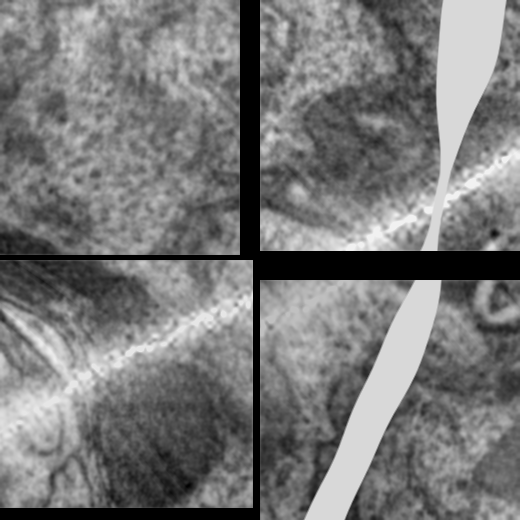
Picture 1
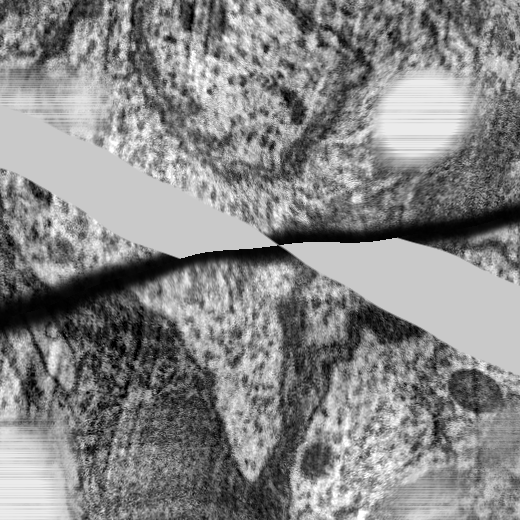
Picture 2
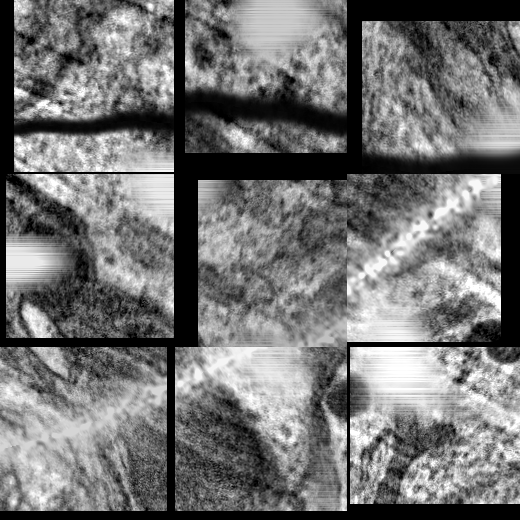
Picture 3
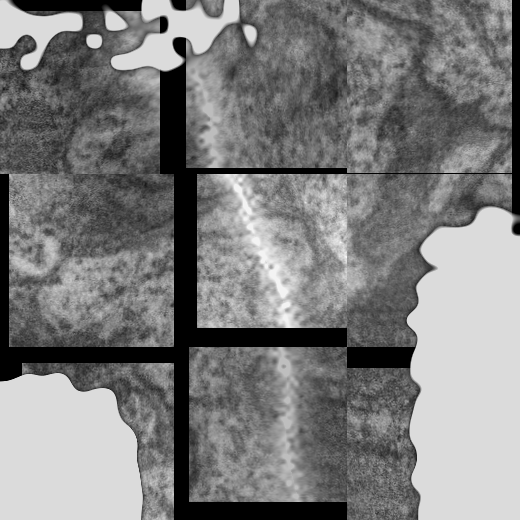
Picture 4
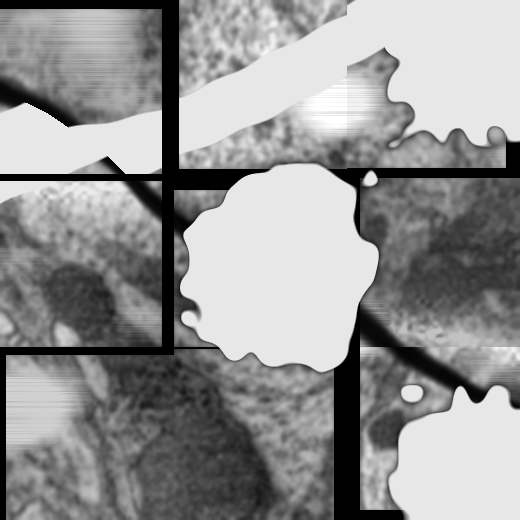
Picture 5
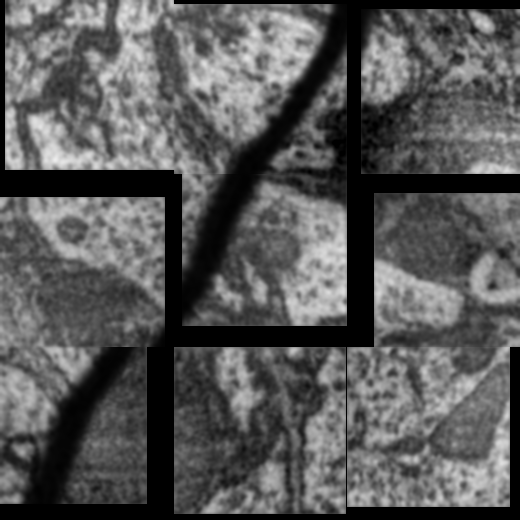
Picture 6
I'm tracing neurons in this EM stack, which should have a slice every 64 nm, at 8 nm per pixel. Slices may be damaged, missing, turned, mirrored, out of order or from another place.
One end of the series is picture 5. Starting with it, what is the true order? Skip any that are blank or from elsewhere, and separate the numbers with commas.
5, 3, 2, 6, 1, 4

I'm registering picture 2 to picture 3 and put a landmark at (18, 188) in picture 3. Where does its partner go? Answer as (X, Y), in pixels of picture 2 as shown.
(23, 286)

